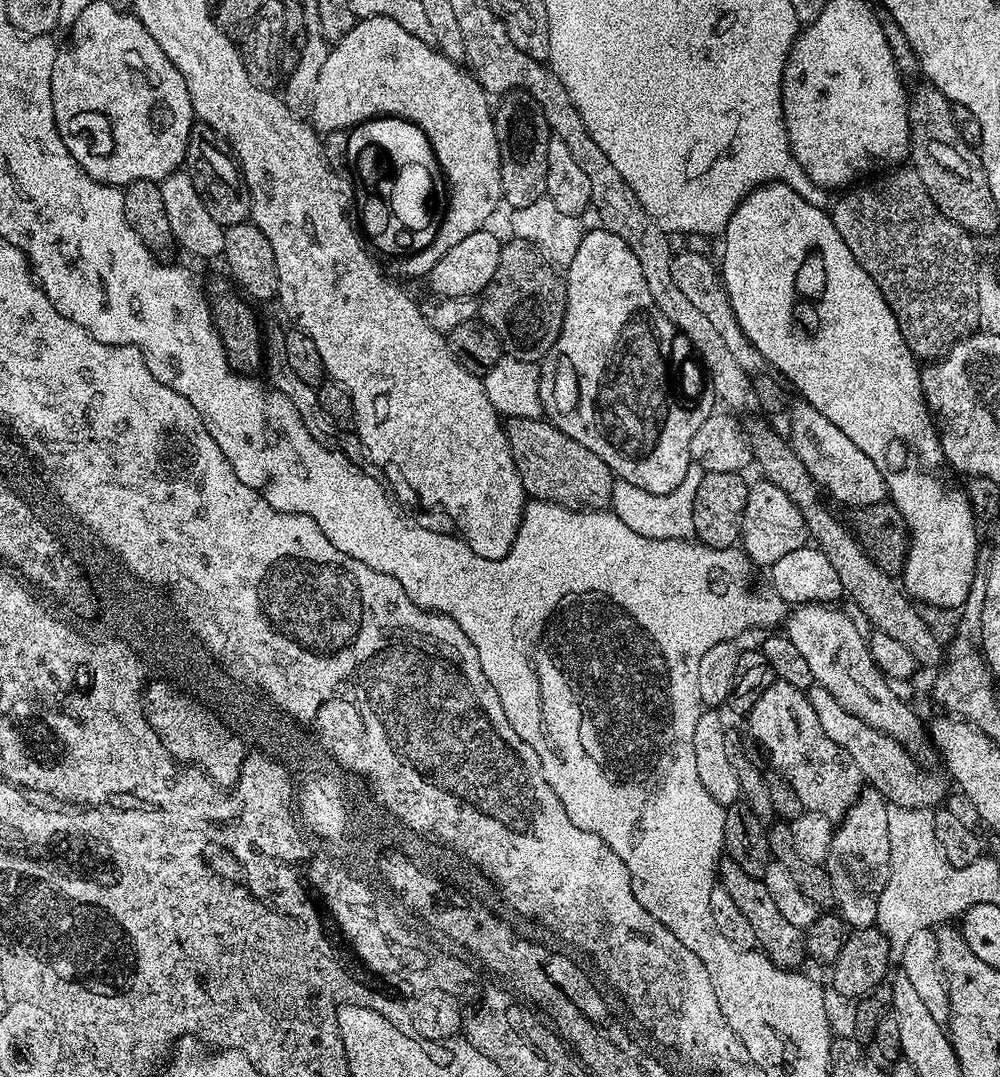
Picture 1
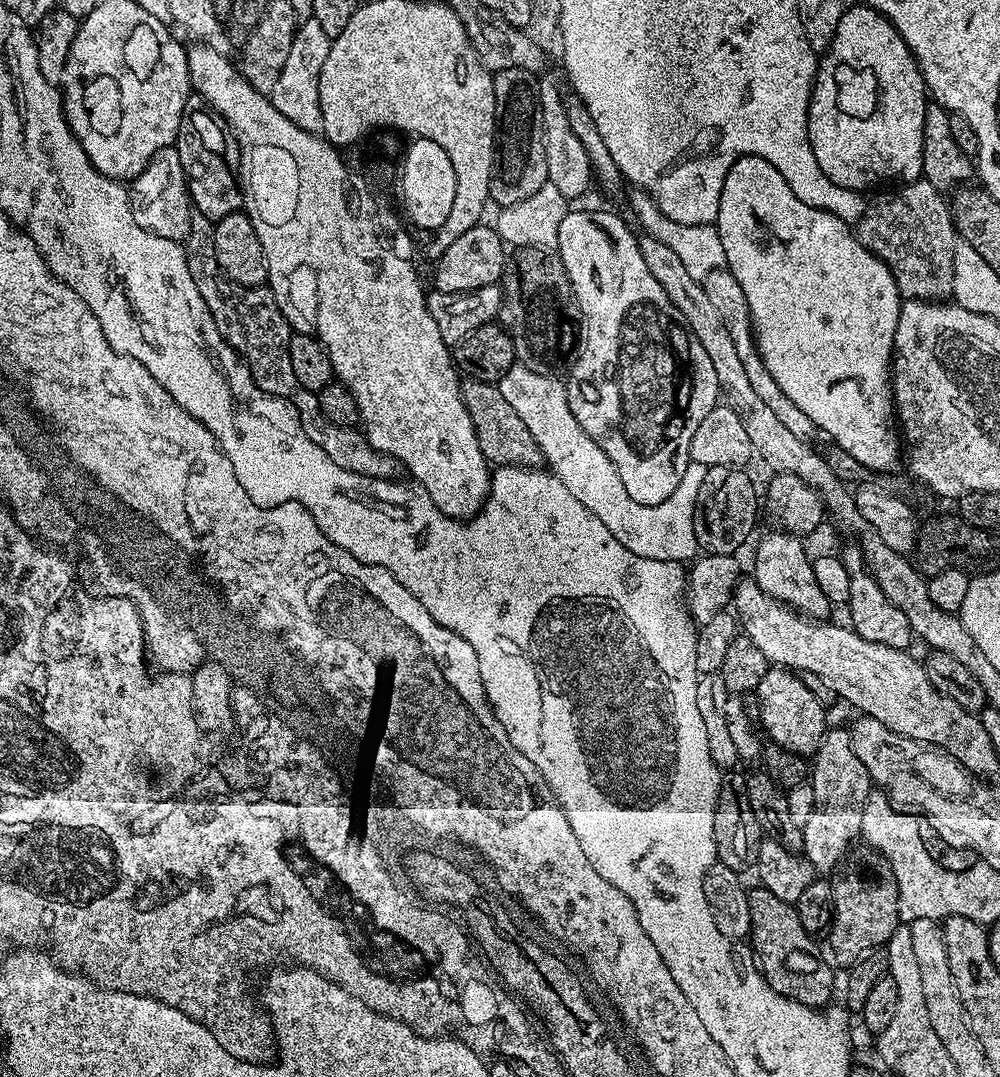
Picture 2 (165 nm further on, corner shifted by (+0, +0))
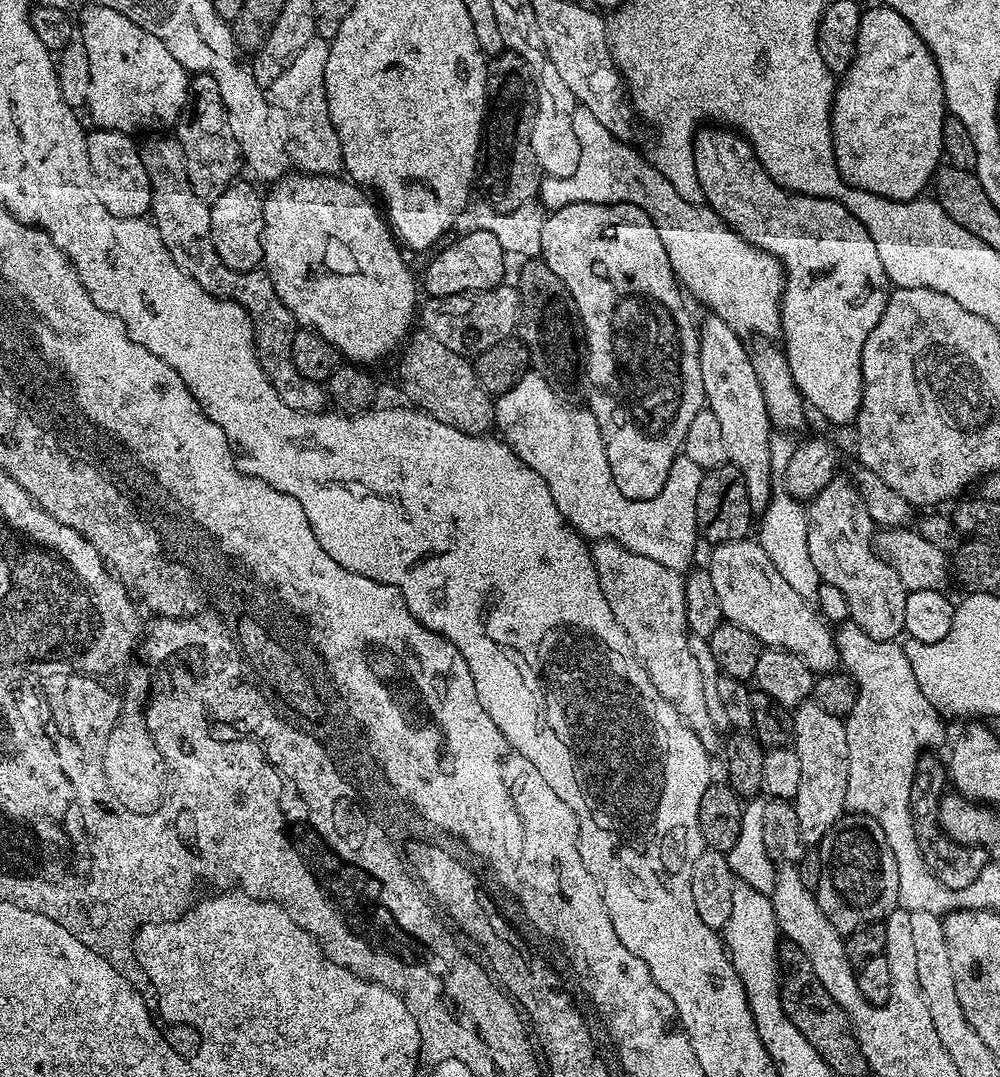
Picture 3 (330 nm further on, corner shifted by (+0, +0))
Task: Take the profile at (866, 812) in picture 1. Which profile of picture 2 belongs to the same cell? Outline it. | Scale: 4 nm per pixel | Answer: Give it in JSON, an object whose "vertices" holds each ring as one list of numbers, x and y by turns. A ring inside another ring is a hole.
{"vertices":[[829,727,825,731,810,764,810,783,814,790,814,807,810,818,806,818,802,826,803,855,816,867,817,873,828,874,824,872,830,871,832,867,835,869,857,843,864,803,868,801,868,793,874,788,866,766,862,766,858,754,854,754,852,734,847,727]]}

